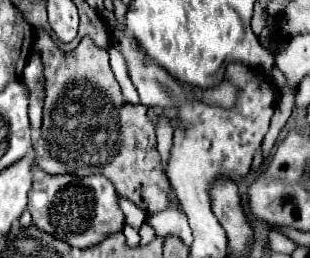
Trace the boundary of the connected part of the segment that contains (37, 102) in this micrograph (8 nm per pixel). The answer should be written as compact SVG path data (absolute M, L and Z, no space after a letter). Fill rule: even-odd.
M31 54L25 70L23 70L23 80L29 86L29 120L31 120L31 128L39 130L41 128L41 108L43 108L43 64L39 54Z

